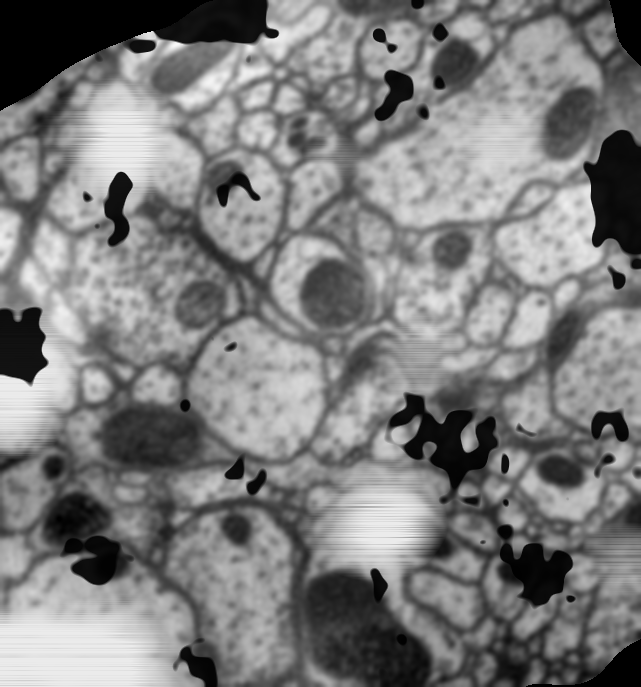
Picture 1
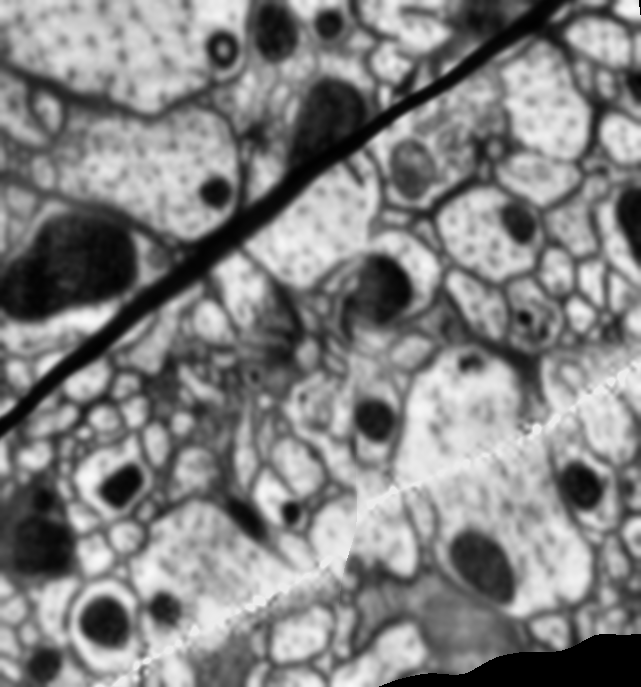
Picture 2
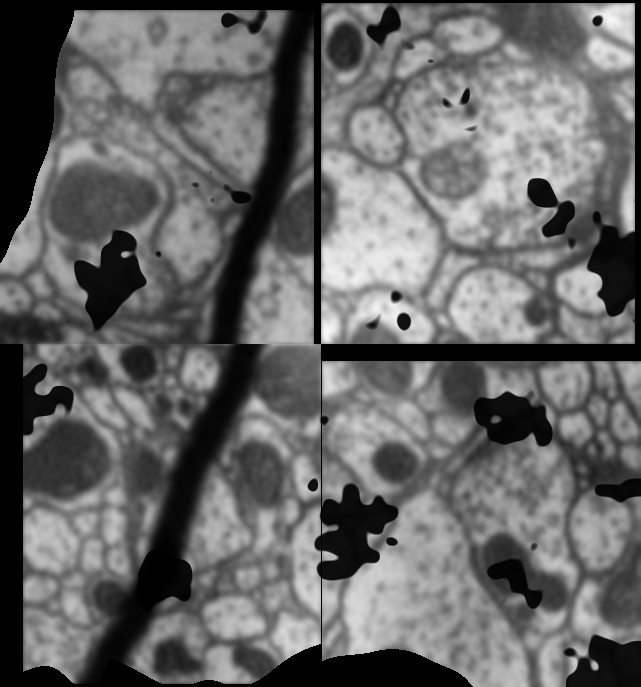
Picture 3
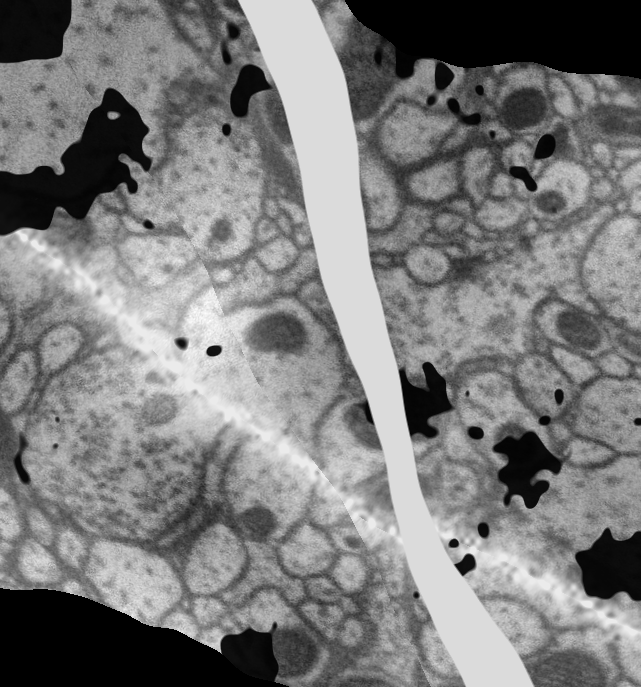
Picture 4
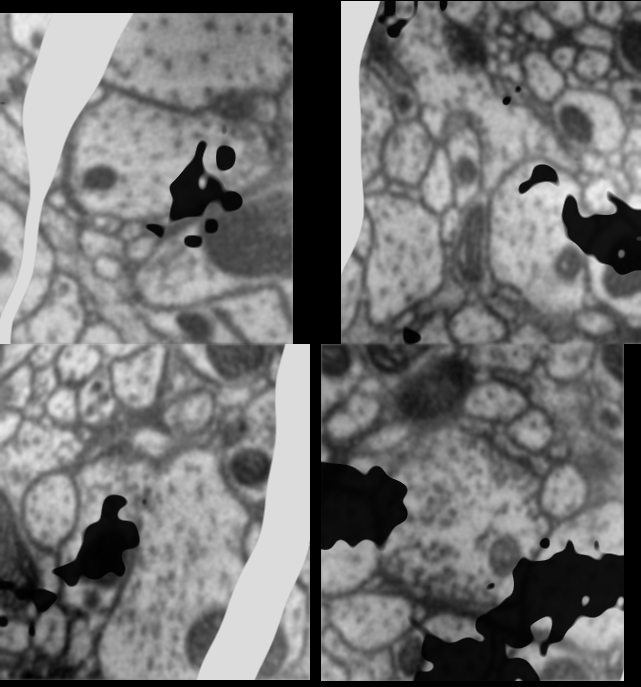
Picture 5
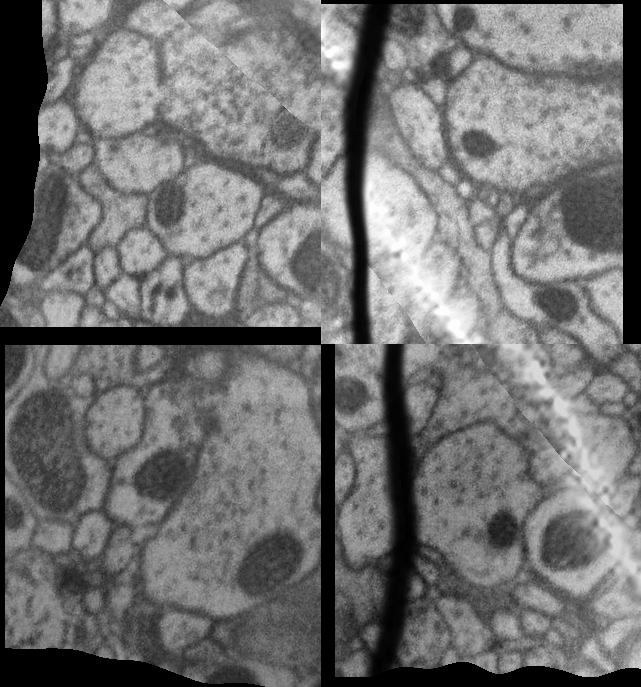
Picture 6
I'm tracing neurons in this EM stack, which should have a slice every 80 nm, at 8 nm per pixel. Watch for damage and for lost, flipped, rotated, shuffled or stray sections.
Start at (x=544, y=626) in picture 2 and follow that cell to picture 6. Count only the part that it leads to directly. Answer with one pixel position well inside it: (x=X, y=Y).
(x=176, y=630)

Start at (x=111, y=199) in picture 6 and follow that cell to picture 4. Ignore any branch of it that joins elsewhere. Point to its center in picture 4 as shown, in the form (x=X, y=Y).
(x=264, y=572)

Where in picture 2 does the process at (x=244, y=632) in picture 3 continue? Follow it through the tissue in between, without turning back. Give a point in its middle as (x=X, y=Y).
(x=295, y=639)

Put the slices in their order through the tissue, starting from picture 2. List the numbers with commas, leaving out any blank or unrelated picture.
2, 1, 6, 5, 4, 3

